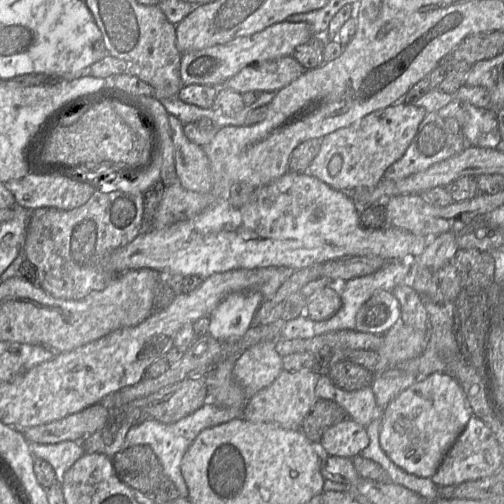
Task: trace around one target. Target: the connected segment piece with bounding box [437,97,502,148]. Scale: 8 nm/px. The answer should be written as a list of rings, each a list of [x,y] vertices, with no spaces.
[[[454,98],[438,112],[442,118],[455,118],[469,145],[482,148],[496,148],[501,135],[496,112],[479,108],[469,102]]]

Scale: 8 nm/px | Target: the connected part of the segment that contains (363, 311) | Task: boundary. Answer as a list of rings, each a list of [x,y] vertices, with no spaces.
[[[376,291],[358,310],[355,330],[385,334],[399,323],[400,304],[392,291]]]

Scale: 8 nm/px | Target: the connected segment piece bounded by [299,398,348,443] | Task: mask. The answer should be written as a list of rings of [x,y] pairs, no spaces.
[[[319,398],[301,422],[299,430],[312,443],[317,443],[325,430],[347,418],[345,410],[336,402]]]

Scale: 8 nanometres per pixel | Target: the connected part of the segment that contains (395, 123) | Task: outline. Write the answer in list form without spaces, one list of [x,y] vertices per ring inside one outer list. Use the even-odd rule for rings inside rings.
[[[403,101],[377,109],[352,125],[325,135],[306,172],[332,189],[345,193],[356,188],[374,187],[383,178],[386,169],[403,156],[426,113],[422,107]],[[334,155],[341,157],[342,166],[338,174],[332,176],[327,167]]]

